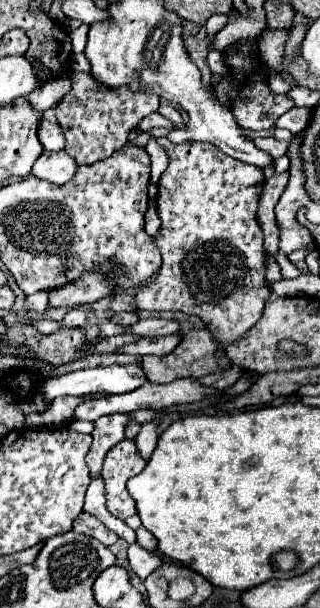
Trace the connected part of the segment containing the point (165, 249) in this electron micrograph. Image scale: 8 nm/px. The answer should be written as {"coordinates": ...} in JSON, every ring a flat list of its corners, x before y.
{"coordinates":[[156,138,156,142,168,154,168,168,158,182,158,216,162,220,160,232,154,236,161,254,162,266,148,286,142,286,134,296,134,304,140,310,180,310,196,314,212,338,222,346,230,346,260,320,270,290,264,280,264,238,256,222,258,196,264,184,263,170,244,162,238,162,208,142,184,142,172,144,168,138]]}

